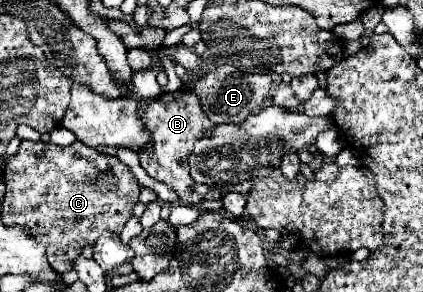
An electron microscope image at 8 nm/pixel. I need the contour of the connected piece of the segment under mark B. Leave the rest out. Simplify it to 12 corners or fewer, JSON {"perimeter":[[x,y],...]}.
{"perimeter":[[162,93],[148,105],[152,143],[138,153],[152,179],[180,203],[204,195],[188,175],[188,155],[212,135],[196,95]]}

